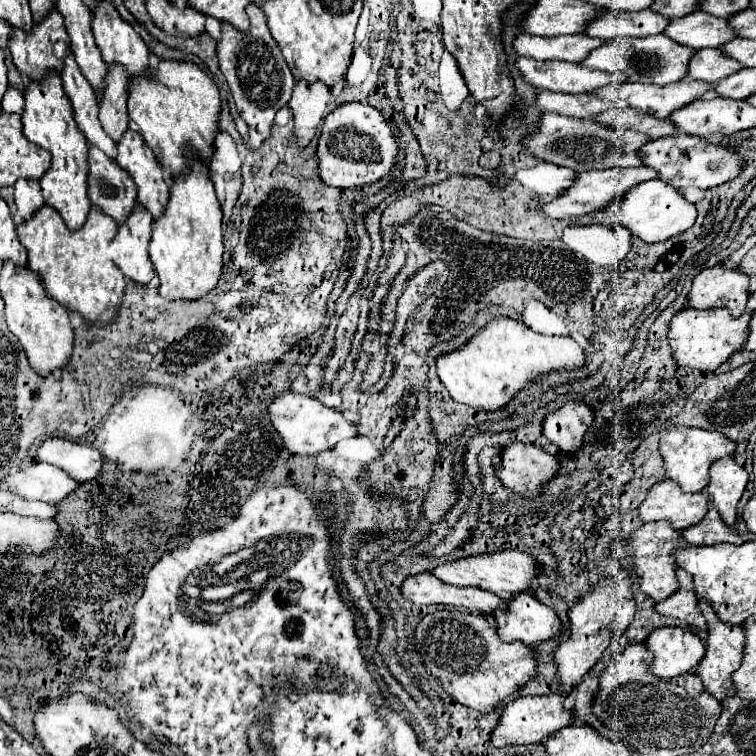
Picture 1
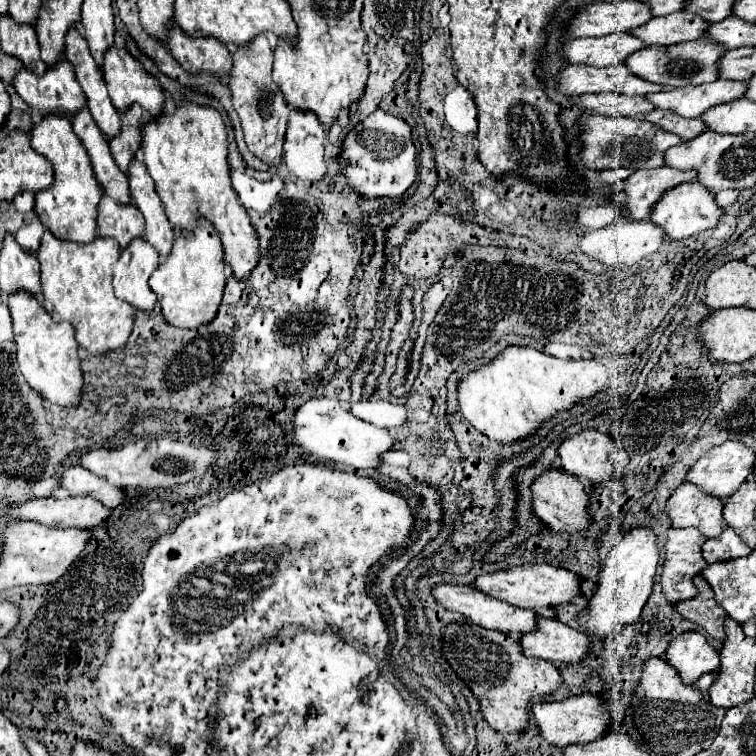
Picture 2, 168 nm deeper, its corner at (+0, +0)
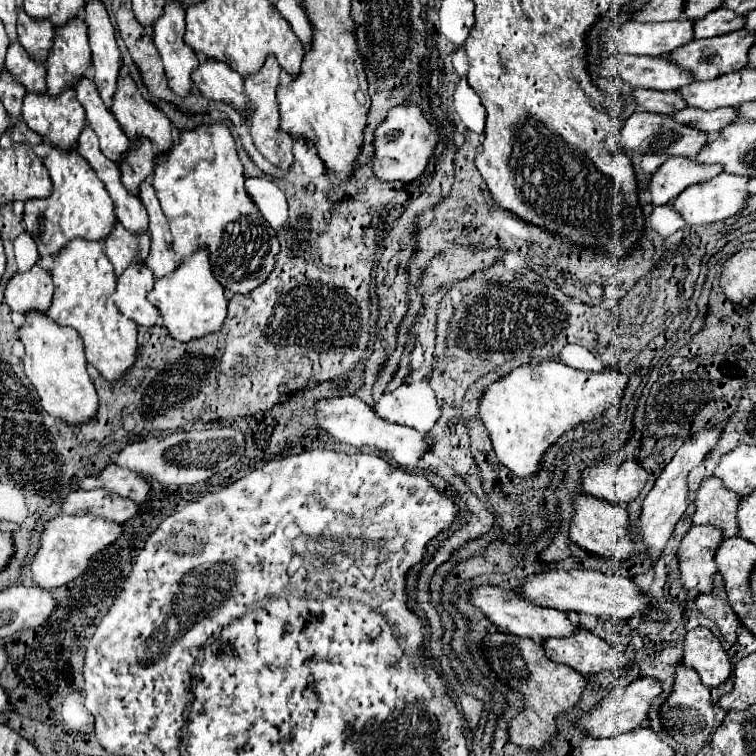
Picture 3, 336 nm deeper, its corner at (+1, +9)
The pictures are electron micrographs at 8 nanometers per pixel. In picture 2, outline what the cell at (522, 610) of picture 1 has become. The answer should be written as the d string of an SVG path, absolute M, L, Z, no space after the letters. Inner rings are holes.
M537 618L533 632L521 634L519 640L523 654L537 656L557 664L557 668L585 658L589 648L589 636L569 628L557 618Z

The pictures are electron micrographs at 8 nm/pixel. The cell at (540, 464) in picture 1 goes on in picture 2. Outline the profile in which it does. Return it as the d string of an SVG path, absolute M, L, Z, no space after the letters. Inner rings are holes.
M549 468L547 474L541 474L539 478L533 480L531 494L533 494L533 512L553 530L573 534L573 532L585 530L589 526L589 514L587 514L589 496L587 496L583 484L577 480L577 476L573 476L561 468Z

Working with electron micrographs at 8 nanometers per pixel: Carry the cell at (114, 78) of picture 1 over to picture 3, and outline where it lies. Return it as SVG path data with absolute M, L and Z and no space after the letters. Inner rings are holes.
M142 141L142 145L130 149L126 153L126 161L122 161L122 185L128 189L128 193L140 195L140 185L154 173L156 155L152 151L150 141Z

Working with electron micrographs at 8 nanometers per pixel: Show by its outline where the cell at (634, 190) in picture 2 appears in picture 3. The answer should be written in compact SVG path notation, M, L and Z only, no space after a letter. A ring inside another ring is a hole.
M670 157L650 179L650 195L654 205L668 205L686 187L710 181L712 177L724 173L718 163L706 165L690 157Z

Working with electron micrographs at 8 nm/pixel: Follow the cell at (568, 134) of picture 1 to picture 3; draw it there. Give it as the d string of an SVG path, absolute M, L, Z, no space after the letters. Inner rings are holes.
M634 113L624 125L622 125L622 147L624 151L638 151L638 153L666 153L666 155L682 155L682 157L696 157L702 147L708 143L708 135L704 131L698 131L694 127L682 125L672 117L656 115L656 113Z

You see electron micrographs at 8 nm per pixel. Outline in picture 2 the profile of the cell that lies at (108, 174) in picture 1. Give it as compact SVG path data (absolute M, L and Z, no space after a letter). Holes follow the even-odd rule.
M103 190L97 228L101 236L115 238L123 248L127 242L131 242L131 238L143 236L143 214L135 204L119 204Z

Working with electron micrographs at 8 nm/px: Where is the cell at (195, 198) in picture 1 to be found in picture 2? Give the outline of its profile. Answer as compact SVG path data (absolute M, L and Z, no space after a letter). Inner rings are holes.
M199 220L191 234L179 230L171 252L167 256L161 256L157 270L149 278L149 284L157 294L163 316L173 326L195 328L203 322L213 320L225 286L225 256L215 226L209 220Z

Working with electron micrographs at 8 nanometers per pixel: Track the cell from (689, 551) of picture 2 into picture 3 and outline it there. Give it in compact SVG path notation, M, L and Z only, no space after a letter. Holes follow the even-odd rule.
M694 525L686 537L682 539L682 547L678 553L680 559L680 575L682 575L682 585L690 591L696 593L710 593L714 587L714 575L718 573L716 561L714 561L714 553L718 549L718 545L722 543L722 529L712 527L712 525Z

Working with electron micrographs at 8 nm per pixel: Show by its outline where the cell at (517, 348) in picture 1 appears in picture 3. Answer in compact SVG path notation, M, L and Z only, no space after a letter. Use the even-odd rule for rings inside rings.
M560 361L524 365L488 385L480 399L480 417L490 433L500 463L514 475L532 479L542 469L548 447L580 423L596 421L606 409L620 407L626 385L628 375L612 369L604 373L586 373Z

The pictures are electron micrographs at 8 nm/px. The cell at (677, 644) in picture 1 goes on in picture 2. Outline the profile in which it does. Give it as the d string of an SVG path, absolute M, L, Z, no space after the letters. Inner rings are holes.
M683 632L673 638L665 650L665 660L673 666L683 684L693 684L703 672L719 668L717 650L705 640L701 632Z

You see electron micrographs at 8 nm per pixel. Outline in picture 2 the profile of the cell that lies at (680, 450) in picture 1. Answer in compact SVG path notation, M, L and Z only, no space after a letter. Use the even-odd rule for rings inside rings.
M727 440L719 446L709 448L707 452L703 452L699 456L699 460L695 462L695 466L687 472L687 482L693 482L699 490L717 496L717 498L727 498L729 494L733 494L743 480L747 480L749 470L755 466L755 452L751 448L747 448L745 444L737 442L737 440Z

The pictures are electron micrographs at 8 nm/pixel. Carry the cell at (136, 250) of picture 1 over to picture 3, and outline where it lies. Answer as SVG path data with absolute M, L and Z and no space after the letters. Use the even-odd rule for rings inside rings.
M130 265L122 277L118 277L118 287L114 293L114 303L118 311L132 319L136 325L154 327L158 321L158 309L150 305L148 293L154 287L154 275L146 265Z

